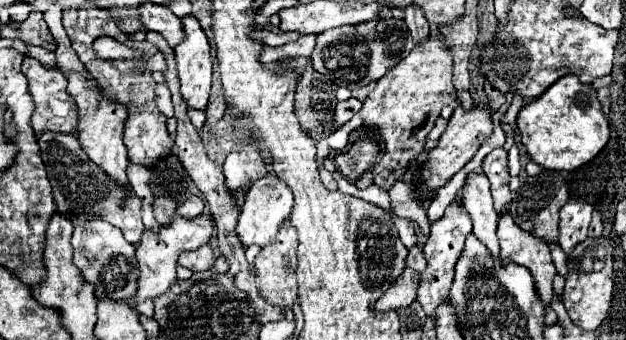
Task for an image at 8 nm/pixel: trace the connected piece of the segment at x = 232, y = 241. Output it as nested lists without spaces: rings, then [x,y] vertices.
[[[147,32],[147,40],[159,48],[159,52],[165,56],[167,60],[167,70],[163,72],[165,76],[165,82],[171,90],[171,98],[173,98],[173,106],[175,106],[175,118],[177,118],[177,136],[175,136],[175,144],[177,144],[177,156],[183,164],[183,168],[187,170],[187,174],[191,176],[191,180],[195,182],[195,186],[203,192],[203,196],[207,198],[209,202],[209,208],[211,208],[211,214],[215,216],[215,228],[217,228],[217,244],[219,244],[219,250],[221,254],[227,258],[229,262],[229,274],[235,276],[235,282],[237,282],[237,288],[245,290],[249,294],[249,304],[255,308],[255,314],[257,318],[261,320],[261,324],[267,324],[267,322],[273,322],[273,320],[279,320],[281,318],[281,310],[275,308],[275,306],[269,306],[265,300],[259,298],[257,294],[257,284],[253,282],[255,278],[255,268],[245,260],[245,246],[241,246],[239,238],[237,238],[237,232],[235,232],[235,226],[237,226],[237,218],[239,218],[239,206],[237,202],[233,202],[233,196],[229,194],[227,186],[225,186],[225,176],[223,176],[223,170],[221,170],[221,164],[215,164],[213,160],[209,160],[203,144],[201,144],[201,136],[197,136],[197,130],[195,126],[191,124],[189,116],[187,116],[187,104],[185,100],[181,98],[181,92],[179,92],[179,78],[177,78],[177,70],[175,70],[175,54],[173,50],[167,46],[167,42],[161,38],[161,34],[157,32]]]

